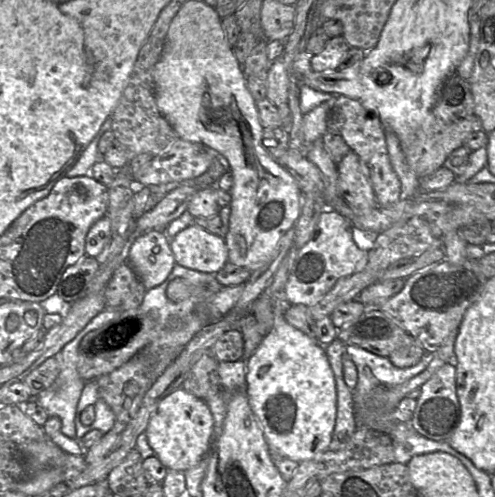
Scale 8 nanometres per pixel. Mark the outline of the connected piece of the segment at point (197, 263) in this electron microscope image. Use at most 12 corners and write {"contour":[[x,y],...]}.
{"contour":[[189,225],[170,240],[175,262],[217,274],[224,238]]}

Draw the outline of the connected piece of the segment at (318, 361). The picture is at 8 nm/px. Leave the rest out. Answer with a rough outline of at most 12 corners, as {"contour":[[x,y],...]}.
{"contour":[[283,316],[247,360],[269,447],[328,449],[336,384],[325,346]]}

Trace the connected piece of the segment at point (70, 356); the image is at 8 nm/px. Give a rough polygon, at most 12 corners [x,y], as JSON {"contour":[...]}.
{"contour":[[121,309],[97,314],[54,357],[55,382],[32,400],[60,431],[76,438],[75,414],[85,381],[77,371],[82,339],[116,322]]}

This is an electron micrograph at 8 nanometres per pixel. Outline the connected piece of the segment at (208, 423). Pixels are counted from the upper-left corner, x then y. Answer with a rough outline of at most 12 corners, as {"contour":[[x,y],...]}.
{"contour":[[180,387],[145,434],[164,466],[185,472],[209,453],[214,419]]}

